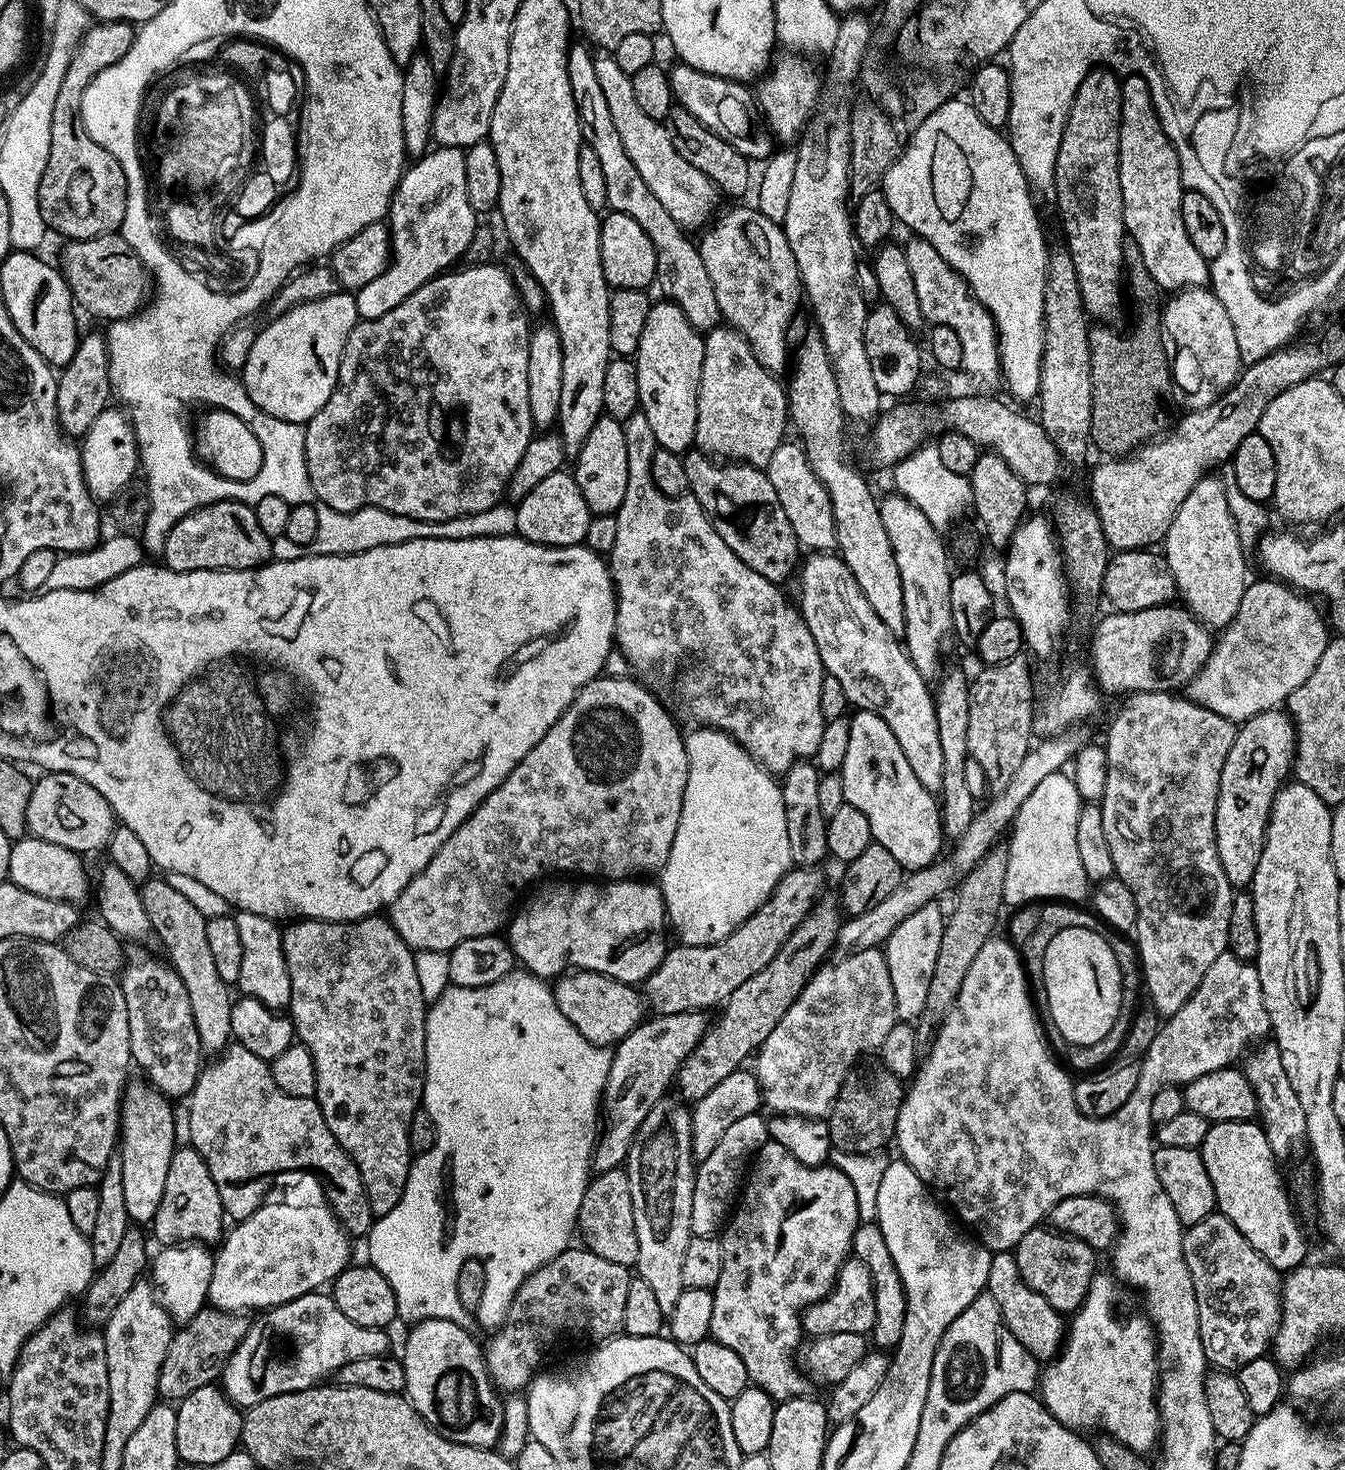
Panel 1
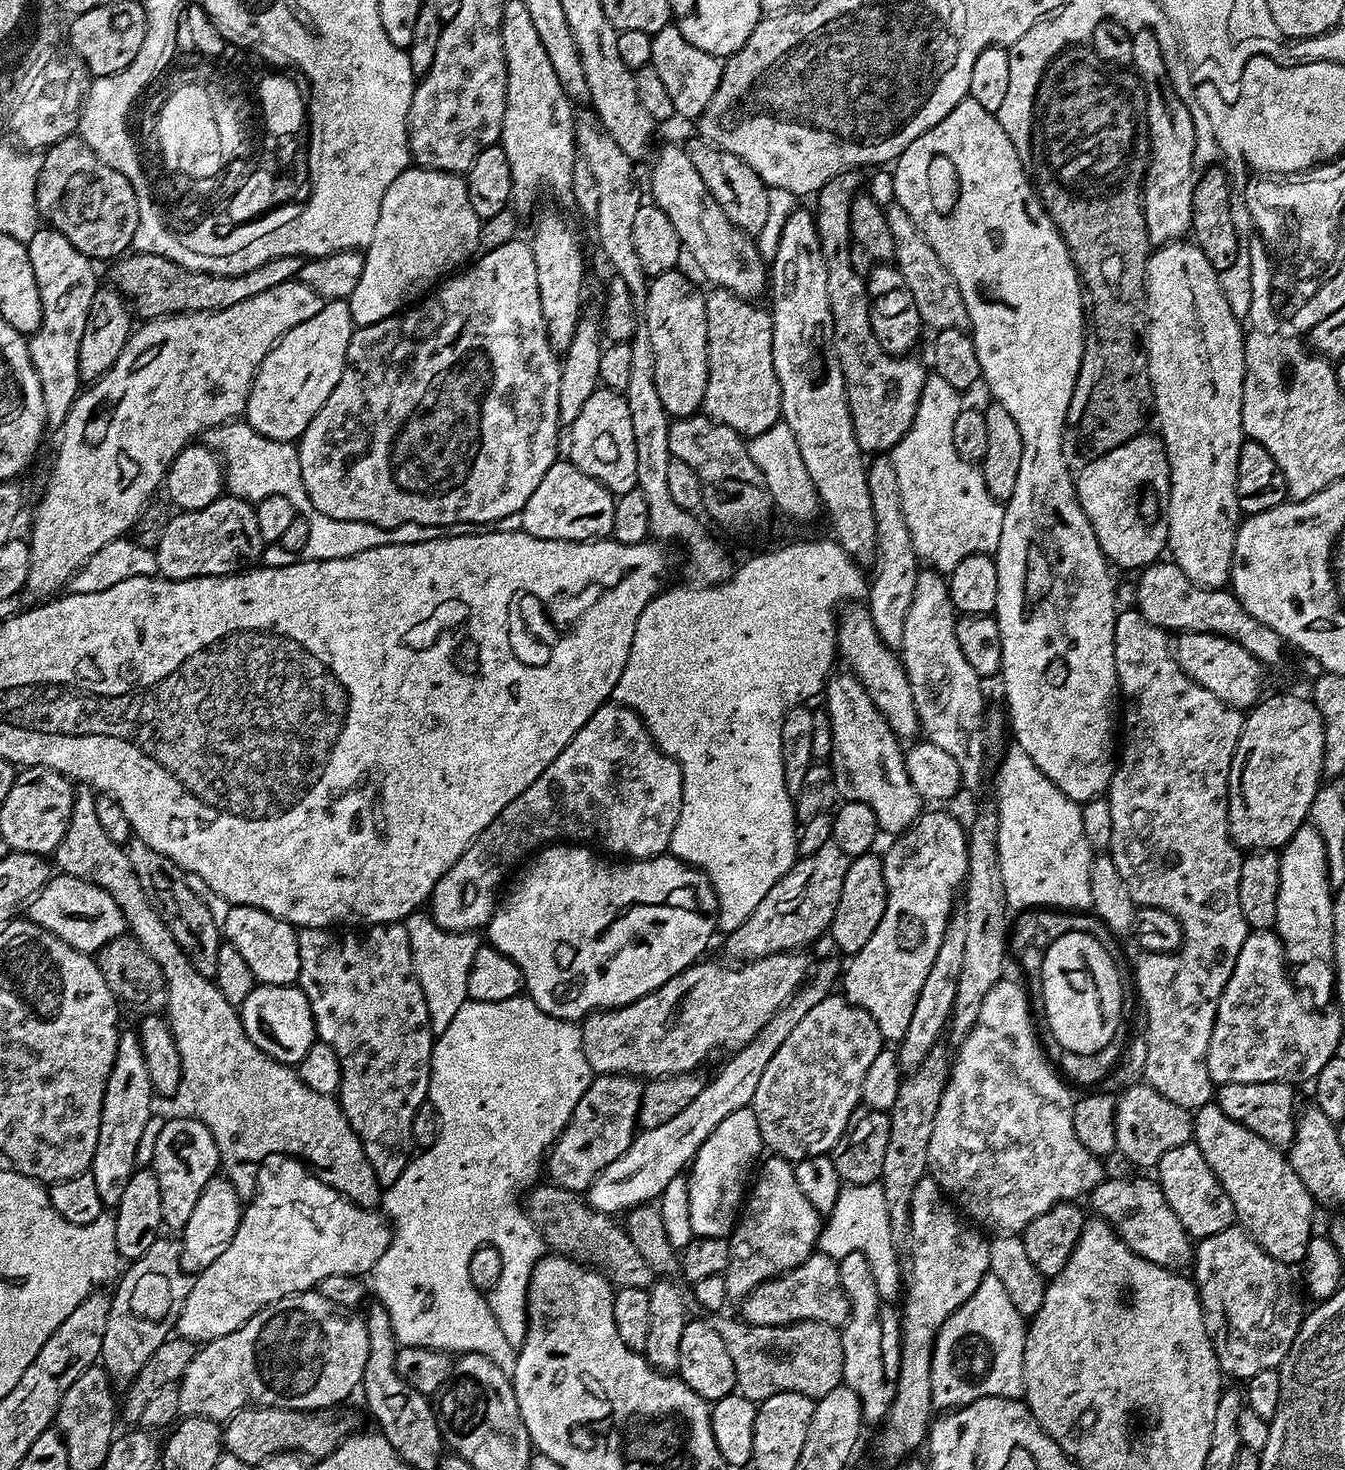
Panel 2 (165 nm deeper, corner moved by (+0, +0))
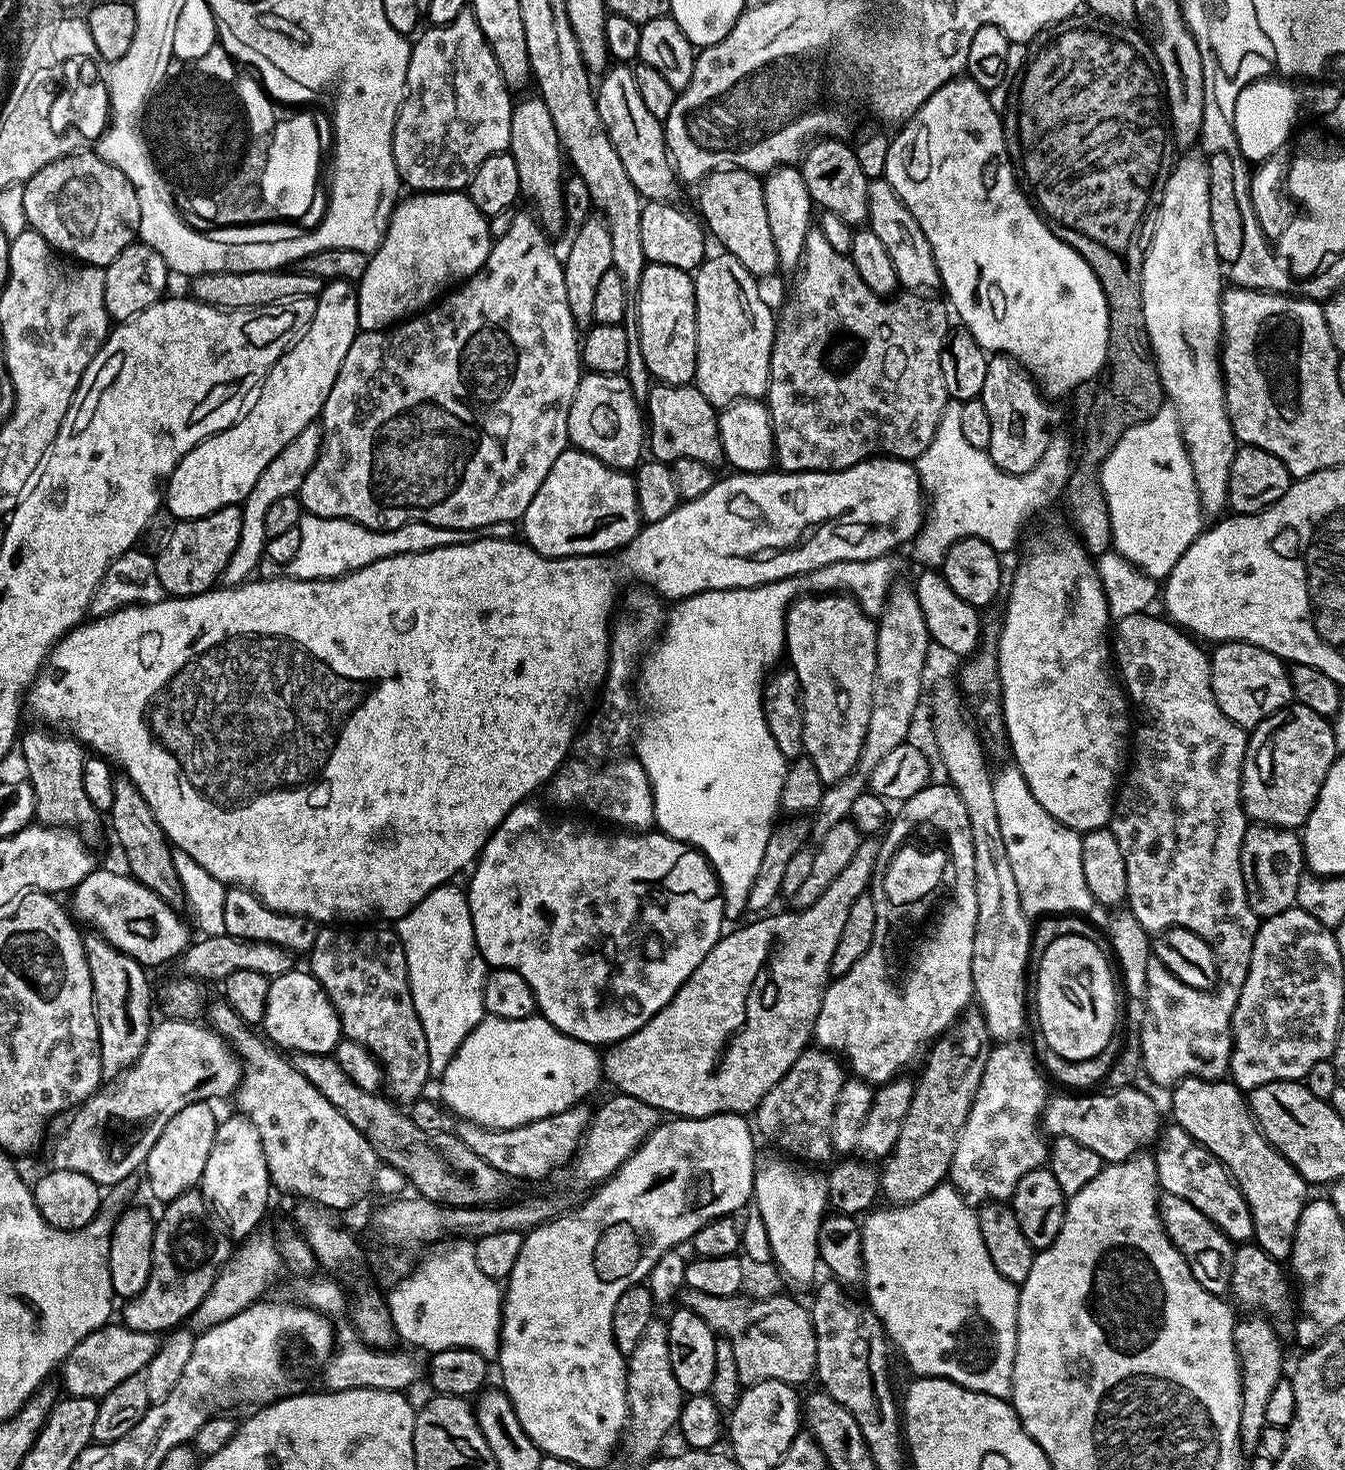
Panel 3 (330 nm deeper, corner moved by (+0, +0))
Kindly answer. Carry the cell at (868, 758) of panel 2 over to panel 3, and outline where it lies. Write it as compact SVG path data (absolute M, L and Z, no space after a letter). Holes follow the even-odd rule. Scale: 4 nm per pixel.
M804 594L793 600L788 607L788 616L784 619L784 635L786 637L786 660L798 674L800 695L804 706L804 752L814 762L818 770L818 778L822 778L824 785L836 784L858 762L858 754L862 750L862 742L866 738L866 726L870 722L870 706L874 694L876 681L876 625L873 617L867 616L863 608L848 594Z

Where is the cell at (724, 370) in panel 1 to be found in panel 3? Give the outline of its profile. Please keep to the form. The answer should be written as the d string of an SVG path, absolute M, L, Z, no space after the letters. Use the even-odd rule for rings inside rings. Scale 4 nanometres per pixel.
M721 251L719 253L720 256L712 256L709 255L707 259L705 259L704 263L700 265L699 268L695 269L694 272L694 302L696 303L696 378L694 381L695 388L705 396L707 400L709 400L712 404L712 407L717 410L723 410L728 407L728 405L734 403L736 400L758 400L764 397L767 397L768 394L768 359L770 358L770 354L772 353L772 337L776 331L776 322L777 317L775 315L772 316L772 308L770 305L764 301L764 296L760 293L760 288L758 285L757 277L754 277L750 274L750 270L746 270L746 266L742 266L742 262L738 262L738 258L734 258L729 252Z

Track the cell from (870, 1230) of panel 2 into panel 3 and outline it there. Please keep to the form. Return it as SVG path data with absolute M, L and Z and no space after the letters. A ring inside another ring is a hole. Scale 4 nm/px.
M945 1182L940 1184L934 1190L930 1190L930 1194L926 1194L920 1200L916 1200L913 1204L907 1206L888 1206L884 1208L877 1207L875 1210L869 1211L867 1215L863 1217L862 1227L860 1229L860 1242L862 1258L864 1259L864 1283L862 1285L863 1291L866 1290L872 1295L872 1301L870 1301L870 1307L872 1313L877 1316L884 1325L884 1335L888 1337L889 1341L894 1345L898 1351L904 1355L904 1360L913 1368L917 1377L921 1376L937 1376L943 1380L952 1380L956 1384L962 1385L963 1388L969 1388L975 1392L981 1392L982 1394L990 1394L991 1396L997 1396L1000 1400L1008 1400L1012 1395L1012 1375L1014 1374L1014 1354L1016 1353L1016 1319L1018 1318L1018 1302L1020 1301L1020 1289L1017 1285L1012 1284L1006 1278L1002 1278L1002 1274L998 1274L998 1269L994 1267L994 1262L990 1262L990 1250L986 1250L986 1242L982 1242L982 1230L978 1226L978 1218L976 1217L977 1209L973 1207L969 1201L964 1199L964 1195L954 1187L951 1182Z

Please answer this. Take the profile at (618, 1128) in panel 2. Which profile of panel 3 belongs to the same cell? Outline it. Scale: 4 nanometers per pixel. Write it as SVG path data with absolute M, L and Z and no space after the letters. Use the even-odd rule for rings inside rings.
M579 1107L568 1108L553 1116L523 1124L517 1128L484 1128L469 1120L457 1119L454 1124L456 1136L482 1162L490 1162L494 1170L504 1176L516 1180L544 1180L551 1172L556 1172L560 1167L571 1165L572 1157L580 1146L582 1133L587 1129L590 1120L587 1115L580 1116Z

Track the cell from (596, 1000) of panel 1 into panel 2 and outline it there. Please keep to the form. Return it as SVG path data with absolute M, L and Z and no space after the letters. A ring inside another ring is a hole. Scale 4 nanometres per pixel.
M803 951L779 952L747 962L715 964L705 959L674 974L657 992L646 994L621 1008L592 1012L579 1025L582 1050L593 1073L605 1076L634 1076L659 1078L696 1072L703 1060L708 1060L721 1048L724 1054L744 1048L762 1026L788 999L799 990L810 975L810 963Z

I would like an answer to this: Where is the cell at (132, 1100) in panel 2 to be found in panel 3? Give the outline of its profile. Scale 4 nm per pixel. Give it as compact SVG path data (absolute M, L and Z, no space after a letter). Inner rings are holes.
M99 934L84 936L84 952L88 955L96 1003L102 1058L100 1074L104 1078L115 1078L133 1064L138 1054L142 1054L142 1046L146 1046L146 1038L154 1027L151 1012L151 1008L154 1008L154 996L152 1000L152 988L148 985L149 973L143 964L122 954L122 950L110 946L110 942L106 942Z

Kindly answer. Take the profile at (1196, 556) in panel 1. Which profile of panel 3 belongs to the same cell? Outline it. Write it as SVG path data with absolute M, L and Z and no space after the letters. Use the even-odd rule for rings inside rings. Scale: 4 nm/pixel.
M1184 154L1168 174L1160 209L1156 211L1156 225L1140 271L1142 282L1142 314L1146 314L1146 334L1150 338L1152 356L1164 387L1167 403L1175 408L1182 430L1184 445L1198 486L1200 506L1205 513L1223 513L1228 502L1228 475L1238 441L1226 410L1224 377L1220 366L1224 323L1220 309L1220 271L1218 250L1214 250L1214 233L1210 230L1210 178L1208 161L1203 155Z

